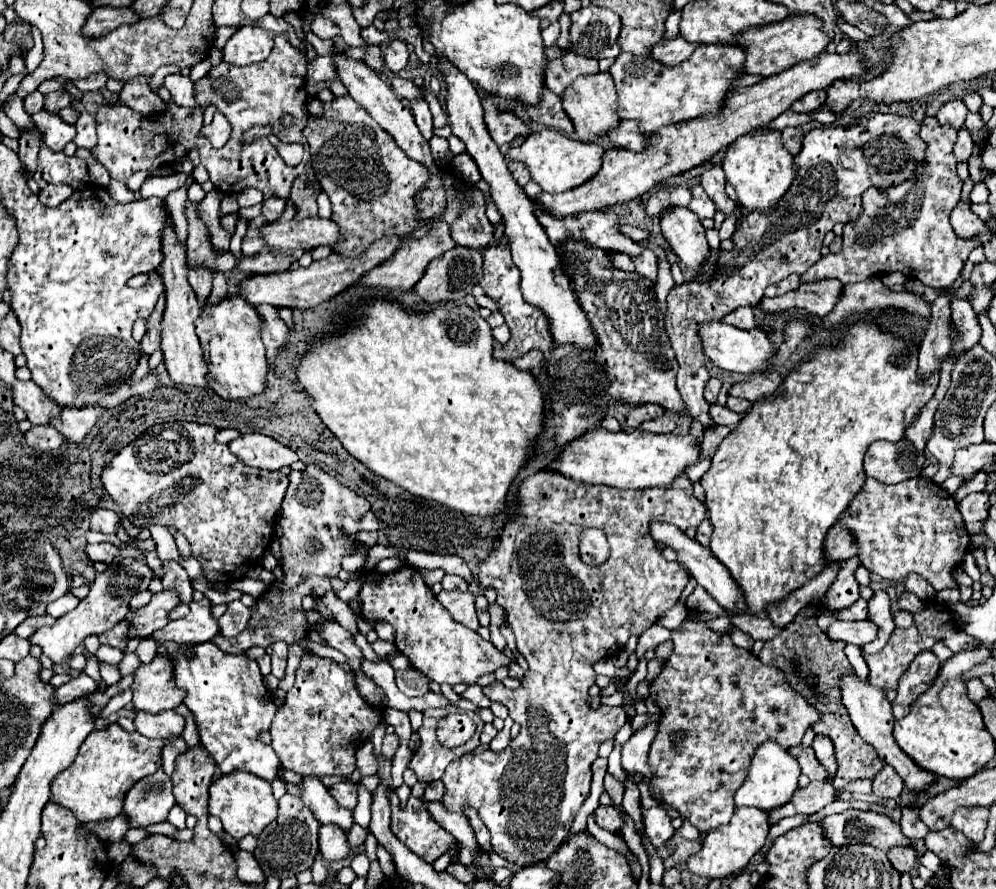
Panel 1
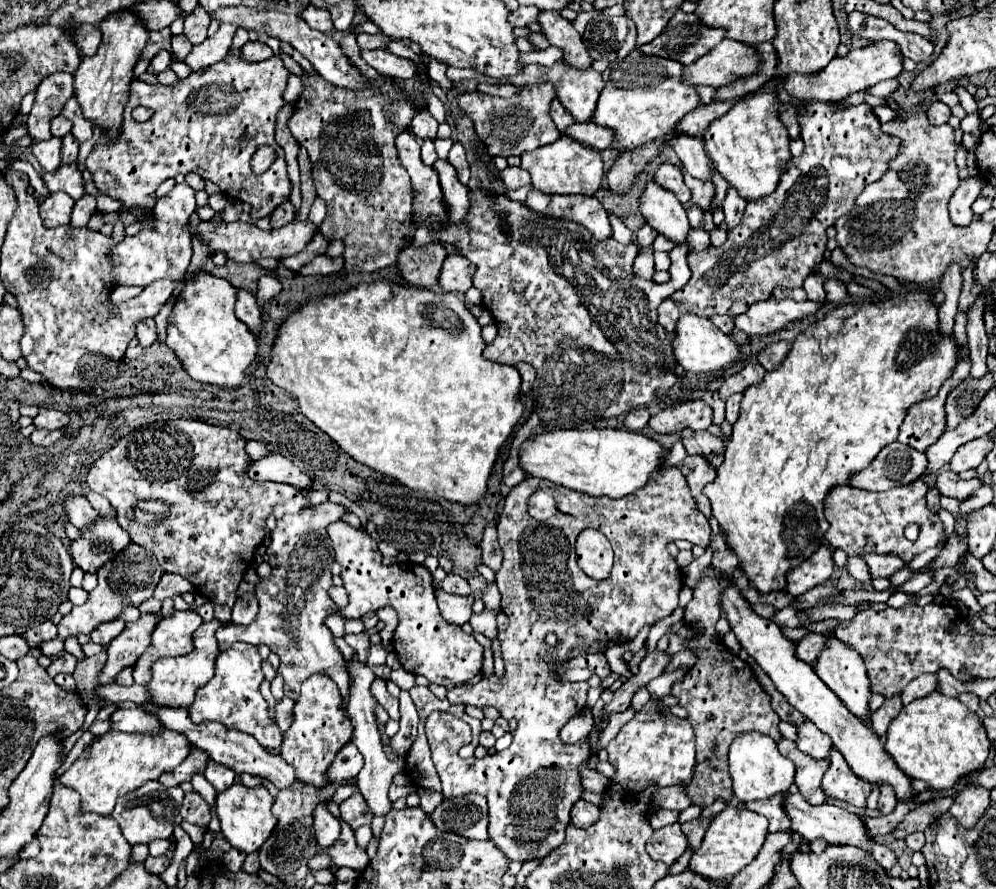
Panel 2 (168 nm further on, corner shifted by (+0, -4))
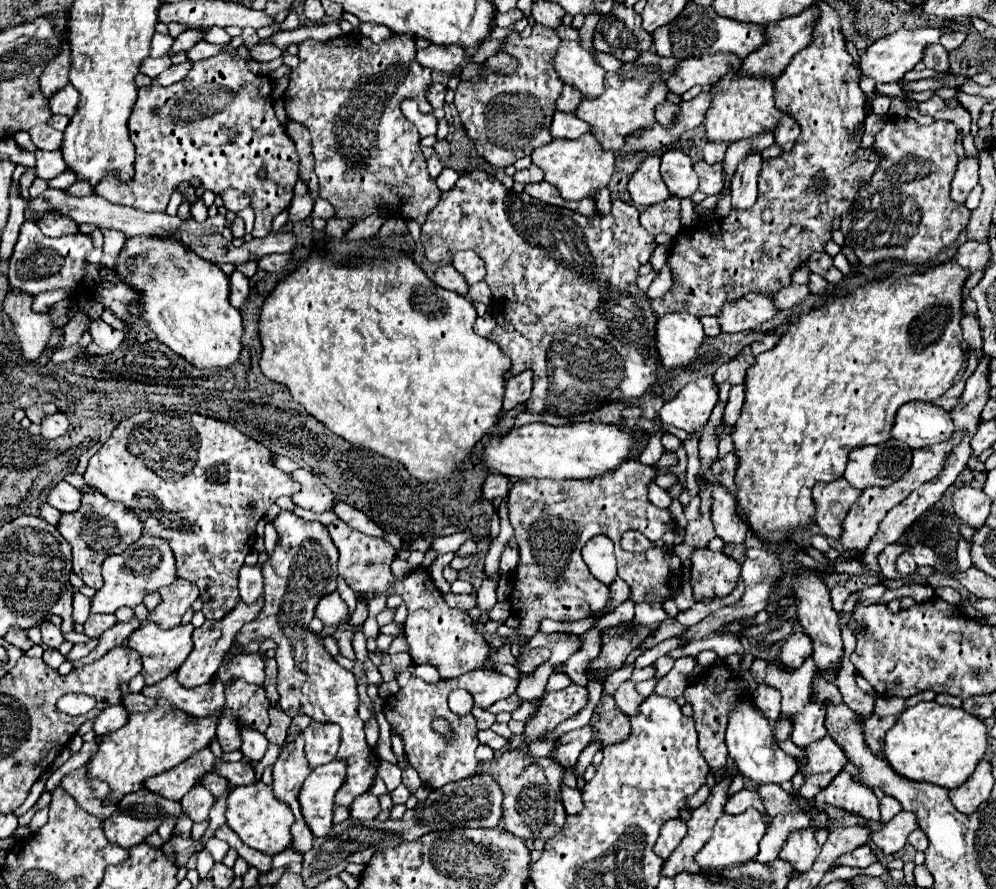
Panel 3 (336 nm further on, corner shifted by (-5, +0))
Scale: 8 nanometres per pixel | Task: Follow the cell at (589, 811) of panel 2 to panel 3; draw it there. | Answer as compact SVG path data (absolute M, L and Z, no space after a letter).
M564 786L562 788L562 804L568 814L578 814L582 810L582 796L578 790Z

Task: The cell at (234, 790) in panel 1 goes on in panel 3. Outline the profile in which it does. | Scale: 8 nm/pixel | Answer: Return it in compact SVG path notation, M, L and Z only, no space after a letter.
M264 782L248 784L248 786L236 786L228 794L228 810L226 810L226 822L228 826L240 836L240 840L268 856L276 856L278 852L286 850L290 846L290 826L294 824L294 814L282 800L278 800L272 792L272 788Z

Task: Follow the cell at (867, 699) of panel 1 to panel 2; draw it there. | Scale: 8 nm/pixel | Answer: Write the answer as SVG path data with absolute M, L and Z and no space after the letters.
M829 634L829 636L831 636L831 640L829 640L827 648L819 654L817 664L813 664L813 668L815 668L817 676L839 696L839 700L847 706L847 710L853 712L853 716L857 716L865 726L869 726L869 716L871 716L869 700L871 700L873 692L869 692L869 676L865 672L865 664L857 650L853 650L847 644L843 644L841 640L833 638L833 634Z

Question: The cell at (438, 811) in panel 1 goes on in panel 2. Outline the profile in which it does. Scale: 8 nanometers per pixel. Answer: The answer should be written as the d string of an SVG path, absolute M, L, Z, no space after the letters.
M417 790L419 792L419 798L421 798L421 808L427 812L427 814L433 814L433 810L437 806L443 804L443 794L441 792L431 792L431 790Z

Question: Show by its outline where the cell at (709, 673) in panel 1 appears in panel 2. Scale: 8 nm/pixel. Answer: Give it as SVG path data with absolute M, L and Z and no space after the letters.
M703 570L701 580L693 590L693 600L685 606L683 616L683 626L687 630L697 630L699 634L693 638L681 638L685 650L693 652L697 656L697 662L691 670L687 670L683 680L675 682L671 688L671 694L679 700L679 706L689 712L687 720L691 722L697 736L697 764L693 768L693 780L689 780L689 784L681 788L691 800L691 806L701 808L711 806L717 798L723 798L727 804L733 798L727 752L735 736L761 732L775 742L783 738L779 730L781 718L771 708L771 696L761 688L751 666L739 656L735 656L731 650L727 650L725 644L717 638L715 622L721 614L719 594L725 586L725 580L717 580L713 578L711 570Z

